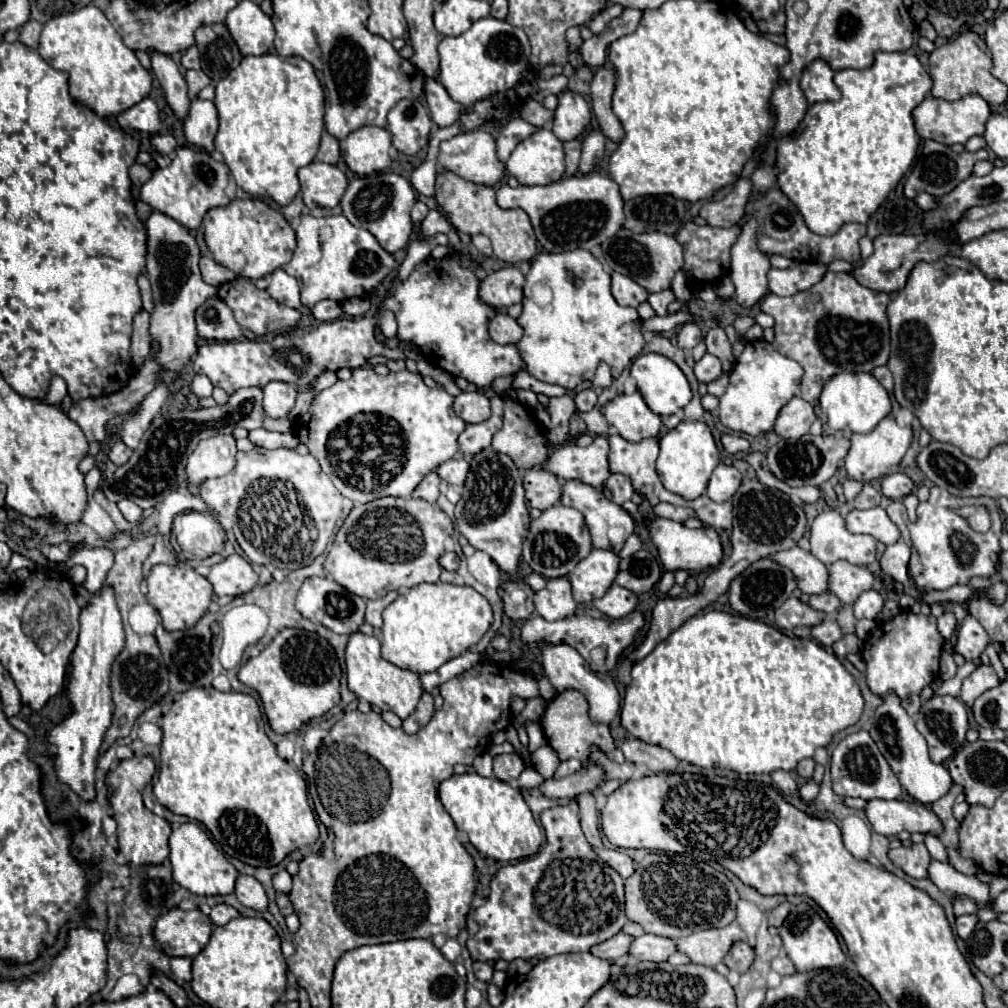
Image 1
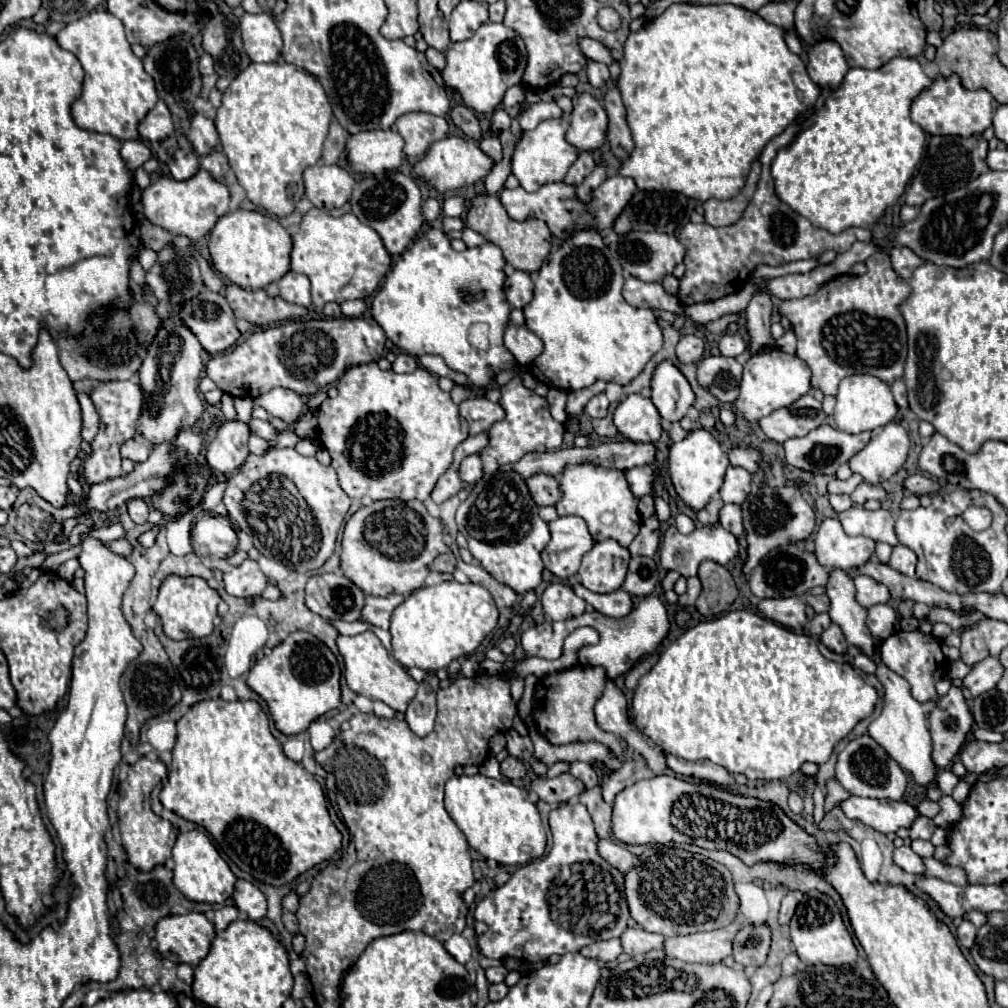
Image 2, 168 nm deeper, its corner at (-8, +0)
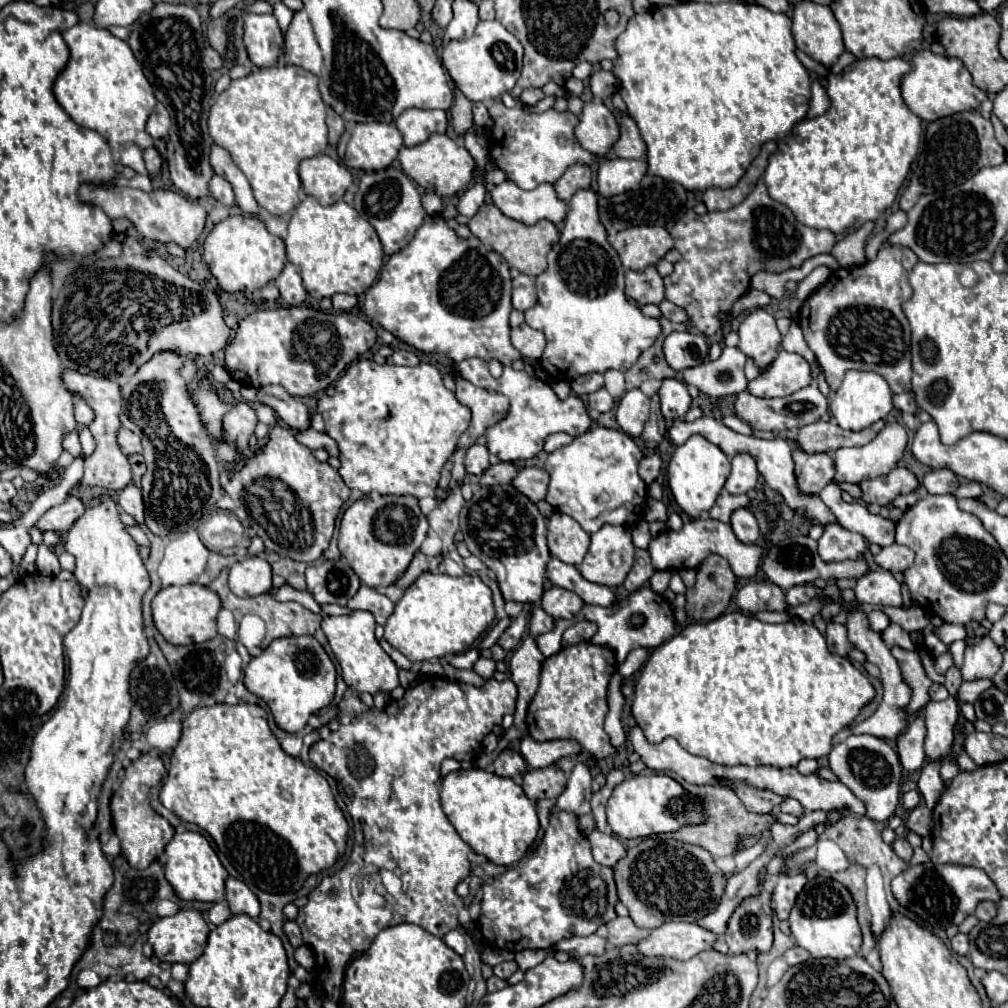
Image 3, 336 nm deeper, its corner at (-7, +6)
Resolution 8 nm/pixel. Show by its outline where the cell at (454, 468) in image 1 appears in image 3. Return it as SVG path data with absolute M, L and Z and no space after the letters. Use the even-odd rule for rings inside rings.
M473 444L465 456L465 470L469 474L483 474L489 466L489 452L481 444Z

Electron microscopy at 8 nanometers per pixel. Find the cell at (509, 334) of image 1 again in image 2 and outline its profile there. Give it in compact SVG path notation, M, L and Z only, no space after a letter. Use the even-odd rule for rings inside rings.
M514 324L506 328L504 344L514 354L518 364L524 364L524 366L528 366L544 350L544 344L536 334L532 334L526 326L514 326Z

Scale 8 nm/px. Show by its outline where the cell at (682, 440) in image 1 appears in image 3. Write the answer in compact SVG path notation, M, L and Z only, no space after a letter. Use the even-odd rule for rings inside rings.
M695 434L685 444L675 448L671 462L667 466L667 482L681 510L697 518L715 504L715 498L719 496L729 472L731 472L731 460L723 454L723 450L713 442L709 442L707 438Z

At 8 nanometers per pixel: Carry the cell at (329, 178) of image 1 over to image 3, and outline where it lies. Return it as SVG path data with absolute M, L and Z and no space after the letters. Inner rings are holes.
M327 154L303 160L299 166L299 176L303 190L317 198L323 206L339 202L345 190L353 184L353 176L347 166L329 158Z

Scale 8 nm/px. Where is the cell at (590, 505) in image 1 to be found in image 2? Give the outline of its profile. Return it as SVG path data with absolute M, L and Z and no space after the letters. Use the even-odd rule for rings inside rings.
M584 462L584 464L566 464L560 472L560 492L562 498L556 502L558 516L580 516L586 520L588 530L596 542L614 538L622 546L630 546L640 530L640 512L638 498L632 494L626 472L610 470L606 466Z

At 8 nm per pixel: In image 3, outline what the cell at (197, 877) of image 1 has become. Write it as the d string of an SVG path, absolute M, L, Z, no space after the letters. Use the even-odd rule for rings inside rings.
M177 832L169 846L165 846L167 864L165 864L165 878L173 886L179 898L183 900L199 900L199 902L223 902L225 900L225 880L227 870L223 868L221 860L217 858L215 850L207 842L207 838L199 832Z

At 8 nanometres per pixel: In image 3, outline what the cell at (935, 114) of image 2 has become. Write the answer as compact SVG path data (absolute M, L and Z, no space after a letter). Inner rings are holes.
M921 50L913 58L913 70L903 76L901 94L911 112L915 112L925 122L933 122L937 118L945 118L949 114L977 110L987 94L973 84L969 70L957 58L937 56L931 50Z

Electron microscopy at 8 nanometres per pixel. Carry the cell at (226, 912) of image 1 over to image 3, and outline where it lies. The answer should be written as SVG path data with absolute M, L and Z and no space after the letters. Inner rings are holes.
M223 900L223 902L217 902L211 910L209 910L209 920L211 924L223 924L227 918L231 916L231 910L229 910L229 904Z

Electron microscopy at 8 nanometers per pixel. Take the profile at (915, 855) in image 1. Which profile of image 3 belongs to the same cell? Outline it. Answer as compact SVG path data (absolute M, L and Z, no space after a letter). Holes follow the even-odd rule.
M897 838L891 846L893 846L895 854L897 854L901 860L905 860L905 862L911 860L911 856L913 856L913 848L911 848L911 844L909 844L905 838Z

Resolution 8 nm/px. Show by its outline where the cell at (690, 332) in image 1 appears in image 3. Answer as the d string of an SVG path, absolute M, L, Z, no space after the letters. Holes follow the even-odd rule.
M673 332L663 342L665 360L673 370L685 370L701 364L709 354L705 336L691 332Z

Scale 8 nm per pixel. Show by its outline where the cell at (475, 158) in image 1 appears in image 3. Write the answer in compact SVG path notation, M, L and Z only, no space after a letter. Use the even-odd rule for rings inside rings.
M433 134L429 140L413 148L403 146L399 150L399 162L407 176L411 176L425 190L431 190L439 196L451 196L463 190L473 180L473 170L475 170L473 156L447 134Z

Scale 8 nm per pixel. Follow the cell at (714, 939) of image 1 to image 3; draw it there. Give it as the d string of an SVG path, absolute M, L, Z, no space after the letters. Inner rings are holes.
M667 922L665 926L651 930L651 936L641 940L637 948L645 956L671 956L677 960L689 960L699 952L711 950L717 938L717 934L699 924Z

